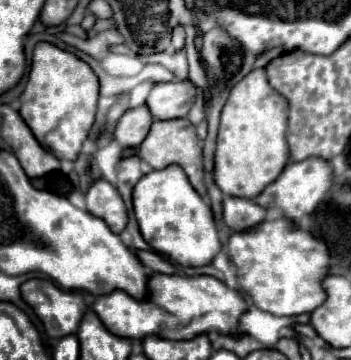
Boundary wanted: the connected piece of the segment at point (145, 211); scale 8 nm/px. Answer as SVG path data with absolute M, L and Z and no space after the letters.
M180 166L152 170L140 178L134 186L134 214L150 248L182 266L206 266L222 248L210 206L192 188Z

